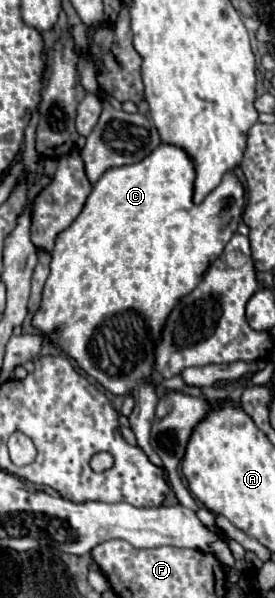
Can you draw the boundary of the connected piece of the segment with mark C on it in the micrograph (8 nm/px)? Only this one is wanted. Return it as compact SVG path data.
M166 143L136 165L108 169L92 187L82 213L68 229L58 233L50 253L50 275L42 291L42 301L32 317L32 327L44 333L50 343L60 347L104 389L114 395L134 395L136 407L130 415L130 427L140 449L160 469L164 469L164 463L150 447L150 425L158 403L154 385L150 385L154 347L156 341L160 341L168 313L202 281L208 265L222 253L224 245L234 235L244 209L244 189L234 173L228 173L220 187L200 205L192 203L194 177L192 159L182 149Z

